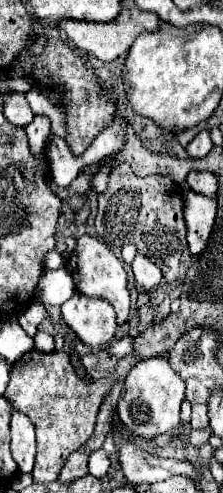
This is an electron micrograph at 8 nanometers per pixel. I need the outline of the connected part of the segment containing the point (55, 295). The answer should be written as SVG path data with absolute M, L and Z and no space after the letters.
M66 269L44 271L42 279L38 283L40 283L38 295L34 297L34 303L42 303L42 305L64 303L76 291L74 281Z

